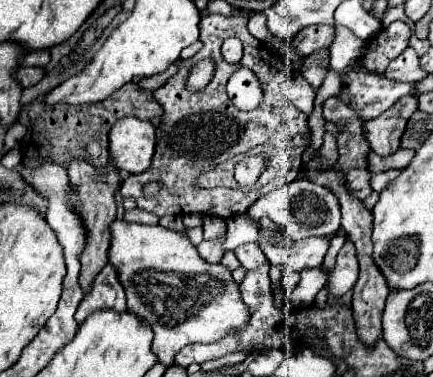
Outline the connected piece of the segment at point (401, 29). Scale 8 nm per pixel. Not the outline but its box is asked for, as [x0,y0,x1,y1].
[359,22,411,73]

